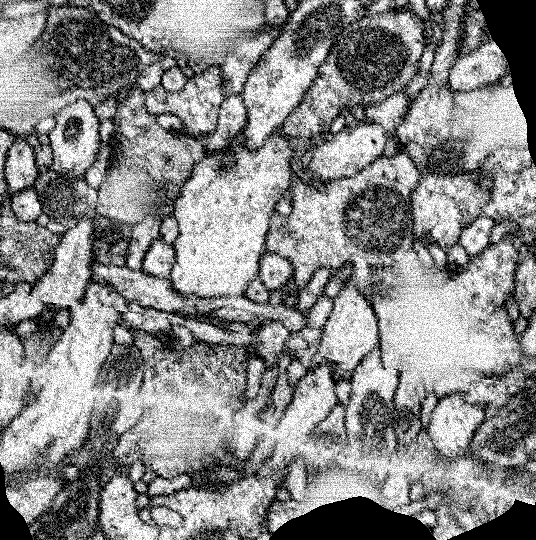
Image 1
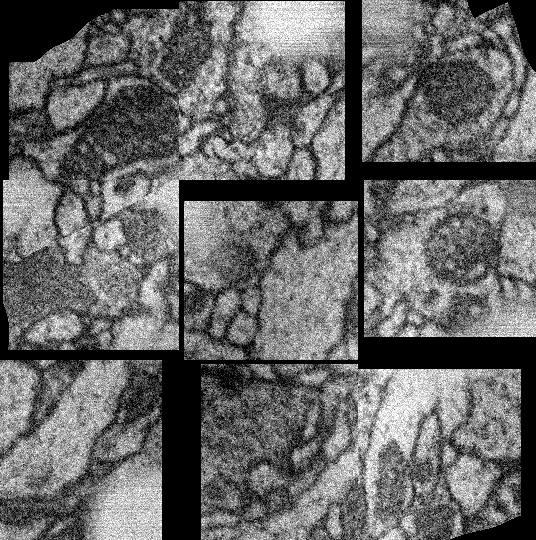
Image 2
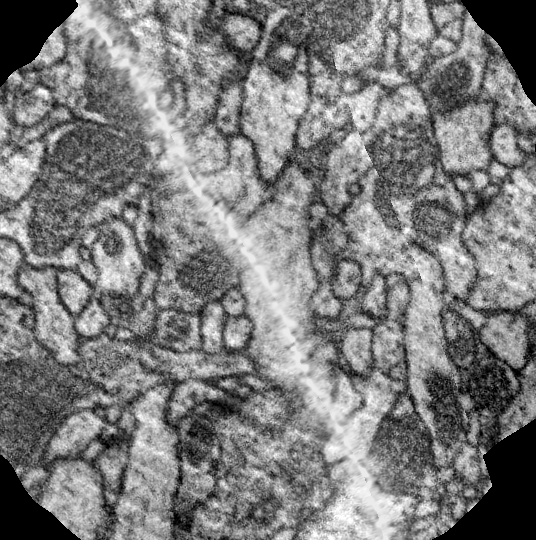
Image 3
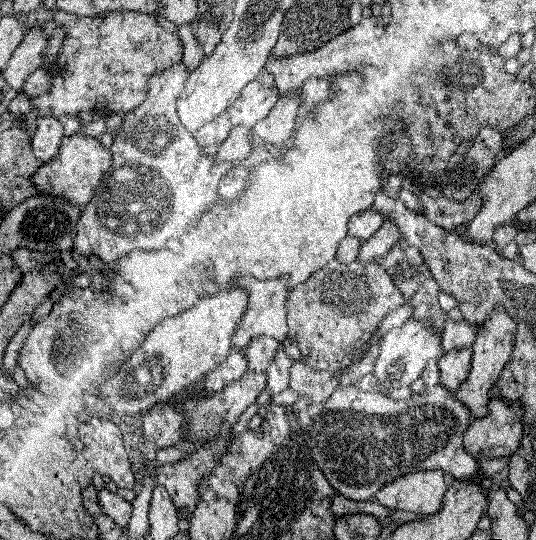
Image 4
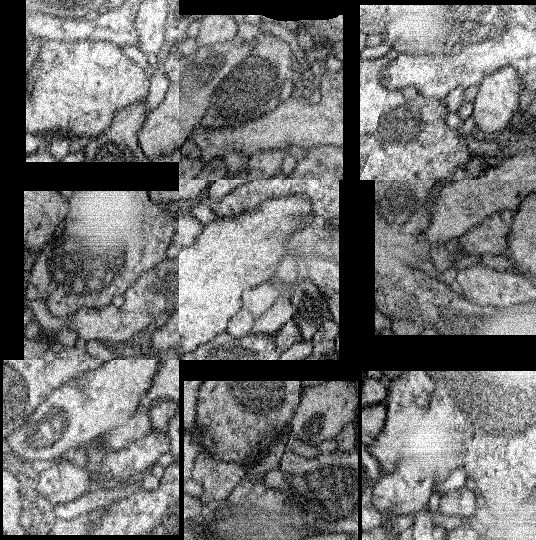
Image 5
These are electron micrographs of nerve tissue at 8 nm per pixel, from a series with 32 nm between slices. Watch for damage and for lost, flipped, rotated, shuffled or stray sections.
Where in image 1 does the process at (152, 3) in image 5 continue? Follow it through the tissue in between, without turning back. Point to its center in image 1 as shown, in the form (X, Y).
(450, 426)

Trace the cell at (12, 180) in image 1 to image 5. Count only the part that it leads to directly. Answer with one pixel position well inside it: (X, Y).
(369, 422)

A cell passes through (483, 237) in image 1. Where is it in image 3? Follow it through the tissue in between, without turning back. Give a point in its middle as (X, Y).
(502, 140)

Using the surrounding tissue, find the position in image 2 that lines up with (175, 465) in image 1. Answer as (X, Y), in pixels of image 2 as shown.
(211, 499)

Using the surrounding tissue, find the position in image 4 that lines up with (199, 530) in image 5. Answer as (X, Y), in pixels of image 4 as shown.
(301, 438)

